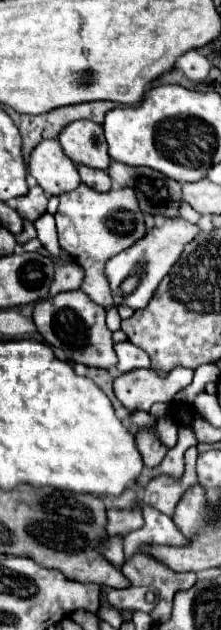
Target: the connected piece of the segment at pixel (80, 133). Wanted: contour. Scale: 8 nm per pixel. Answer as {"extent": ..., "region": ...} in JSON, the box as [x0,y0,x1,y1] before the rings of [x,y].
{"extent":[59,120,111,170],"region":[[[75,120],[59,134],[63,152],[75,162],[91,168],[107,170],[111,158],[107,154],[107,142],[101,124],[93,120]]]}

